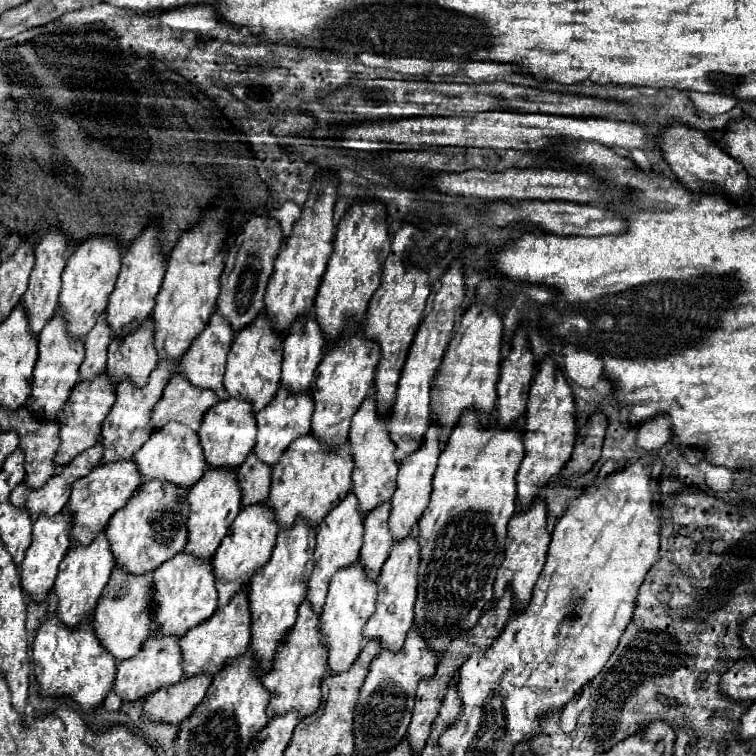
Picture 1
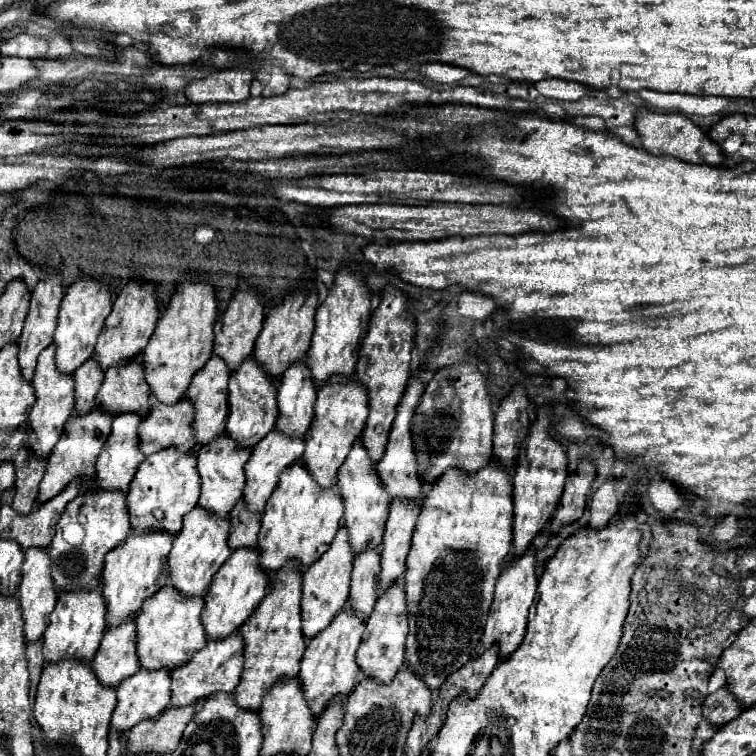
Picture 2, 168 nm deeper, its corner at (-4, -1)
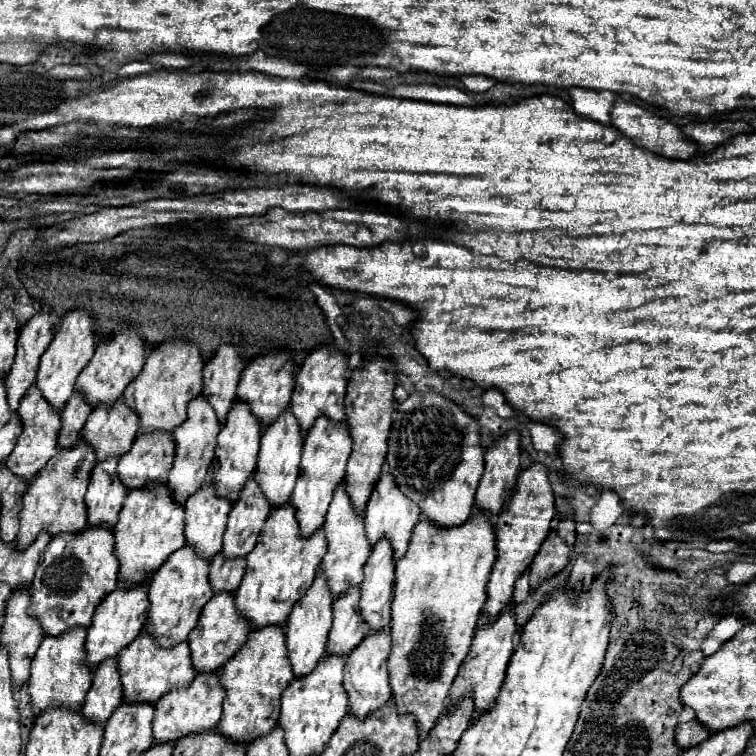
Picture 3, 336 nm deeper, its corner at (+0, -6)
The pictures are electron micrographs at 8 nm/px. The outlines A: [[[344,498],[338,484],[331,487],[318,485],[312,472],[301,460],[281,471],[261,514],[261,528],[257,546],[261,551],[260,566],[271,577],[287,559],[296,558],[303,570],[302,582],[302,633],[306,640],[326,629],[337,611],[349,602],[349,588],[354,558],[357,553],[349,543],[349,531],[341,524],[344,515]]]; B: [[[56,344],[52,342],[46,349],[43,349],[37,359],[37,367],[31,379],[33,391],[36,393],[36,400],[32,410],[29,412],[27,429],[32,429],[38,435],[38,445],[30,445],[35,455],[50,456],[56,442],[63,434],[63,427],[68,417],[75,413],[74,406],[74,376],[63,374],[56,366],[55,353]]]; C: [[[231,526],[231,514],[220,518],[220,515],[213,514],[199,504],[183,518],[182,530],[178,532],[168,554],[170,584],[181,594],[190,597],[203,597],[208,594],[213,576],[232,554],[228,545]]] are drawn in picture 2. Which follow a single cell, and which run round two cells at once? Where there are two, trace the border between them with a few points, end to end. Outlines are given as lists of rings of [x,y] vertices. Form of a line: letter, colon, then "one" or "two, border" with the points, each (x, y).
A: two, border (341, 524), (333, 535), (327, 549), (304, 569)
B: one
C: one

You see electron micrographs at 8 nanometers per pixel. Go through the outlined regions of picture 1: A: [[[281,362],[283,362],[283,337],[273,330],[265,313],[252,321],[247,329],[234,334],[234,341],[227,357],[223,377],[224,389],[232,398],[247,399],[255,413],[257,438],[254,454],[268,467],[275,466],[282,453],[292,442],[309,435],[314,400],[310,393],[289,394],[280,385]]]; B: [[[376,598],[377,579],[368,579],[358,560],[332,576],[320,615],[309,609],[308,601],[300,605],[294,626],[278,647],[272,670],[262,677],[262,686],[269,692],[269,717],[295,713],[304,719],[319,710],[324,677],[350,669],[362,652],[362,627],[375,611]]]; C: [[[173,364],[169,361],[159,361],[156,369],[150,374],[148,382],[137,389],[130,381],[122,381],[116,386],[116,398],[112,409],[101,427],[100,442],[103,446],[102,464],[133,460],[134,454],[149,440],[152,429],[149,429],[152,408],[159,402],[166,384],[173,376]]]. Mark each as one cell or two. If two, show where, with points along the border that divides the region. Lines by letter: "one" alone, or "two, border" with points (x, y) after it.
A: two, border (281, 387), (276, 391), (273, 398), (255, 413)
B: two, border (319, 615), (316, 629), (319, 632), (322, 645), (327, 651), (325, 660), (327, 675)
C: one

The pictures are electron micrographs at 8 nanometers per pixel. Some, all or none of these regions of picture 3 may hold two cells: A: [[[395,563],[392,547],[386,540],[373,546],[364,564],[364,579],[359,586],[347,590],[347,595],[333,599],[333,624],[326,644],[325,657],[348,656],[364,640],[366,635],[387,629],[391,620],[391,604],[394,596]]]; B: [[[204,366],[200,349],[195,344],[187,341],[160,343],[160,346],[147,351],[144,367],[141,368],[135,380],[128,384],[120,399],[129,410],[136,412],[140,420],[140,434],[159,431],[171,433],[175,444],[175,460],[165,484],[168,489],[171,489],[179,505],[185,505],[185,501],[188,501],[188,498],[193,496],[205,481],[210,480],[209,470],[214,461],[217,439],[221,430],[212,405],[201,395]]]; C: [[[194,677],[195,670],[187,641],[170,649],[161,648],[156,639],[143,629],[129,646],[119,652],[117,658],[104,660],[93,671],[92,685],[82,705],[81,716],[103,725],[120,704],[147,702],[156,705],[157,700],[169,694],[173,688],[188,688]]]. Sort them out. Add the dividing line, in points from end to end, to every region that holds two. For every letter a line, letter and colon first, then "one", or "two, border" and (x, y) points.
A: two, border (359, 586), (359, 613), (369, 632)
B: two, border (200, 395), (194, 397), (187, 404), (186, 418), (172, 433)
C: two, border (117, 658), (115, 665), (119, 673), (121, 700), (123, 702)

